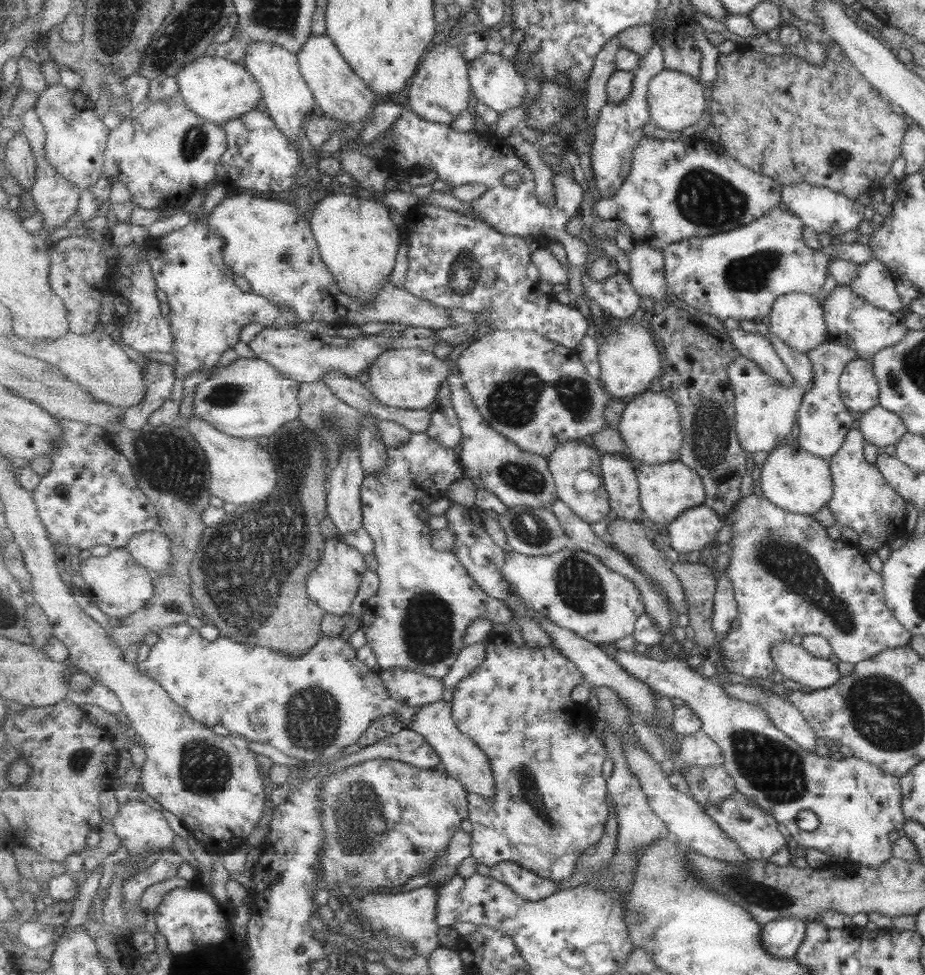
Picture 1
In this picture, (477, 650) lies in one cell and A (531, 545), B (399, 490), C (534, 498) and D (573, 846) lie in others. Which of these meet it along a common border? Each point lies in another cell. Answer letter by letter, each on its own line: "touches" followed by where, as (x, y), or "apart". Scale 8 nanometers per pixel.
A: apart
B: touches (455, 662)
C: apart
D: touches (476, 667)

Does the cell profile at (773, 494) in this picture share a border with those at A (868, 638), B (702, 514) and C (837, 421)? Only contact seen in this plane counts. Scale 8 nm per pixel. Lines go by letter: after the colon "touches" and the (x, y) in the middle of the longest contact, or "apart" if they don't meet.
A: touches (783, 508)
B: apart
C: touches (809, 451)

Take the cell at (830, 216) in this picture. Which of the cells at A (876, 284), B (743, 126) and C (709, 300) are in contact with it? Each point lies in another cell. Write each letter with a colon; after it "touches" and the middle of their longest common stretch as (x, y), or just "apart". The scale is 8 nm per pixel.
A: apart
B: touches (820, 187)
C: touches (792, 213)

